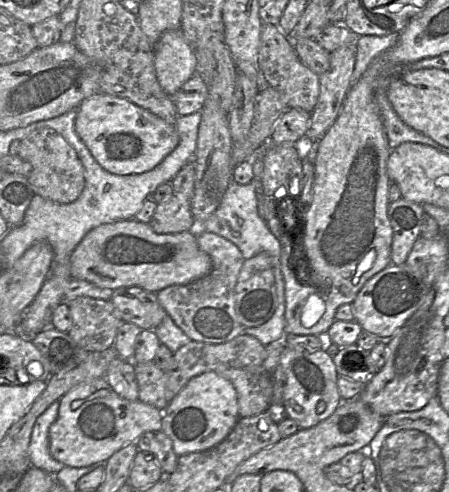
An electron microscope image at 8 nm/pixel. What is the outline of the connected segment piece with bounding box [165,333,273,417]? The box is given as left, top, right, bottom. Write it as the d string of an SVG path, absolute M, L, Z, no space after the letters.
M241 333L220 344L191 340L173 353L171 364L165 371L166 398L172 400L193 377L214 371L234 386L240 417L260 414L269 408L273 397L273 379L265 367L265 359L266 347L250 335Z

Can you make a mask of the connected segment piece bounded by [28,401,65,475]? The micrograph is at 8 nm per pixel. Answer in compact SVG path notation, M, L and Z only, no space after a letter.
M53 402L35 421L28 455L31 466L44 470L45 472L55 475L65 465L52 457L49 451L49 428L58 417L59 402Z

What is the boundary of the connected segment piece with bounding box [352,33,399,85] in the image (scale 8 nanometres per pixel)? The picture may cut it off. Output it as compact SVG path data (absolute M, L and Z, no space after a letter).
M398 33L385 36L364 35L359 37L356 47L356 61L352 75L352 85L360 79L370 63L377 56L393 47L398 42L398 37Z

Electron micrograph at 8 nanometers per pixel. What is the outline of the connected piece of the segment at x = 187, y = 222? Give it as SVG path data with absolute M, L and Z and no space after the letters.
M174 193L168 201L158 204L148 224L158 234L190 231L195 224L191 201L181 194Z

